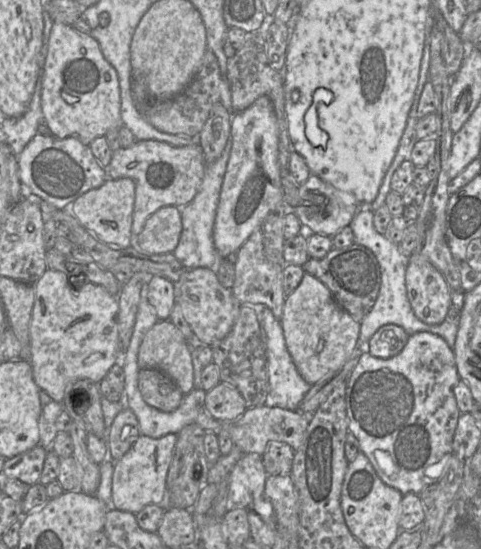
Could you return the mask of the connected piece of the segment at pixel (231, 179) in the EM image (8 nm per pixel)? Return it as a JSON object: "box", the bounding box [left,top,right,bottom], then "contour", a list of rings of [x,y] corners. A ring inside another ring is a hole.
{"box":[213,96,283,259],"contour":[[[261,96],[244,111],[233,113],[231,142],[213,228],[214,246],[220,259],[233,258],[267,216],[283,204],[278,124],[267,96]]]}

